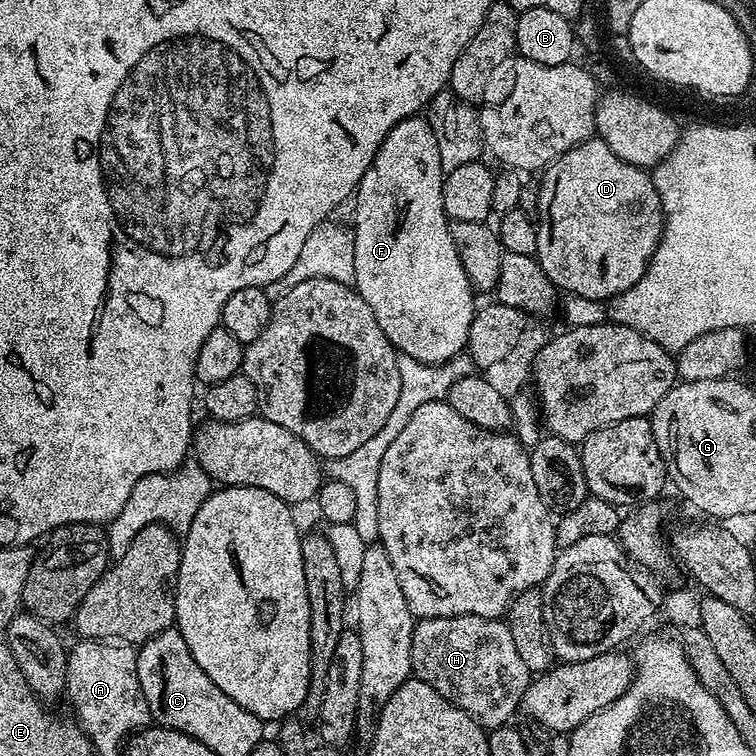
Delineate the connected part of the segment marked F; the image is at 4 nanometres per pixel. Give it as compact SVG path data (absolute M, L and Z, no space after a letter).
M423 115L408 116L402 122L398 122L386 134L382 146L374 154L372 165L362 174L360 184L356 187L354 201L356 200L356 224L352 228L354 234L354 278L355 289L360 293L361 298L374 310L374 318L378 318L378 326L386 334L386 338L391 342L397 353L417 359L418 362L430 365L446 365L448 361L465 351L470 332L470 322L474 318L478 307L477 297L474 295L472 284L466 278L466 270L462 266L462 258L450 238L450 223L447 214L444 212L444 181L446 173L442 166L442 158L438 158L438 138L434 138L434 130L428 125L427 119Z

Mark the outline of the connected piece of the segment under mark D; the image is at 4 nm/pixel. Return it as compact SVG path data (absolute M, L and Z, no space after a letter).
M593 138L566 150L543 169L541 176L544 177L540 180L535 257L550 283L561 293L601 302L611 301L613 296L636 284L648 269L656 244L664 233L662 202L651 175L643 167L622 162L604 140Z

